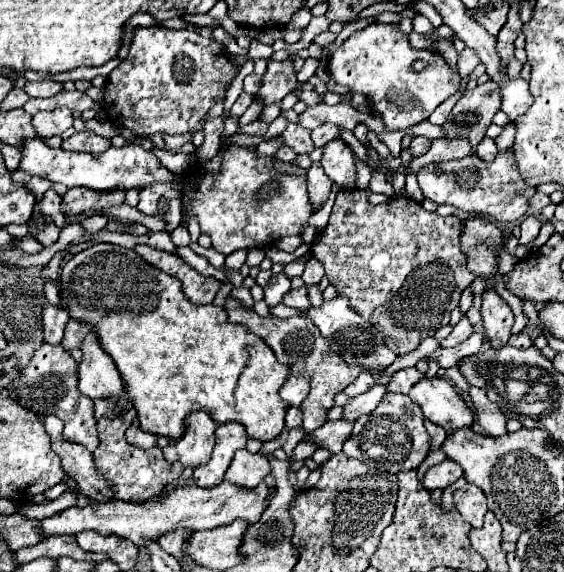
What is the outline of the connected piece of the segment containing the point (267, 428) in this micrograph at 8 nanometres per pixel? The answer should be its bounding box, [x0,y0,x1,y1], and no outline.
[58,243,290,443]

